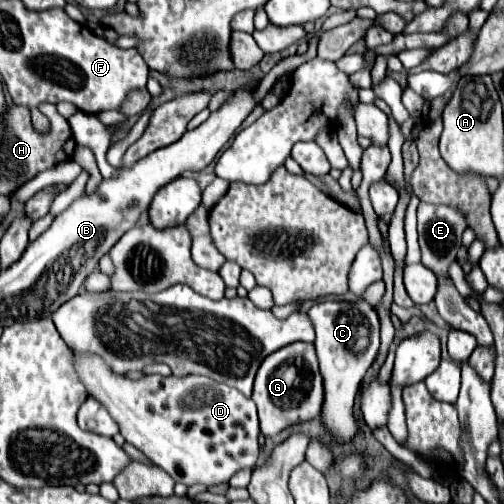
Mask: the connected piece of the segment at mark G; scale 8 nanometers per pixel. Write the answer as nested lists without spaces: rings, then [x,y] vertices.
[[[293,343],[265,357],[265,363],[261,363],[255,375],[251,399],[257,403],[257,409],[259,409],[261,433],[271,437],[293,423],[307,421],[319,415],[323,409],[323,397],[325,397],[323,377],[319,371],[313,343]]]

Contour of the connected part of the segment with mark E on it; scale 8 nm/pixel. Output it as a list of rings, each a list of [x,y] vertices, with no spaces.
[[[419,203],[419,207],[417,207],[417,231],[419,231],[423,265],[429,267],[435,275],[447,275],[447,267],[457,257],[457,251],[461,247],[461,235],[465,229],[467,229],[467,219],[455,207]]]

